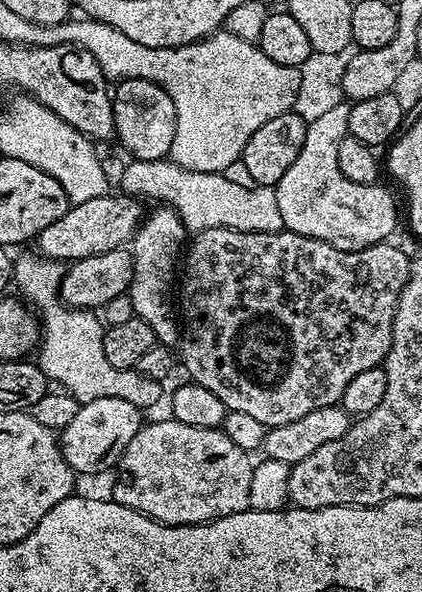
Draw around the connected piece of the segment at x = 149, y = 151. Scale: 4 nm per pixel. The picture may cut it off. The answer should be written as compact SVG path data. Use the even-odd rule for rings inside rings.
M122 78L116 83L113 95L113 119L115 120L115 138L121 141L123 149L139 161L159 161L169 158L169 149L175 140L175 104L171 96L163 88L159 88L151 80L138 78Z

